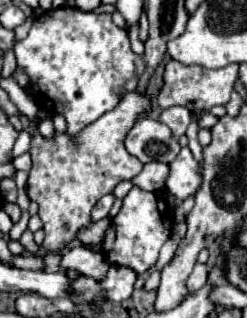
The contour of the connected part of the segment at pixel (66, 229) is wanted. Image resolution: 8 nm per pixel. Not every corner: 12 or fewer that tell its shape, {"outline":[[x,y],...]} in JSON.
{"outline":[[138,91],[78,135],[36,133],[28,197],[60,253],[142,171],[124,147]]}

